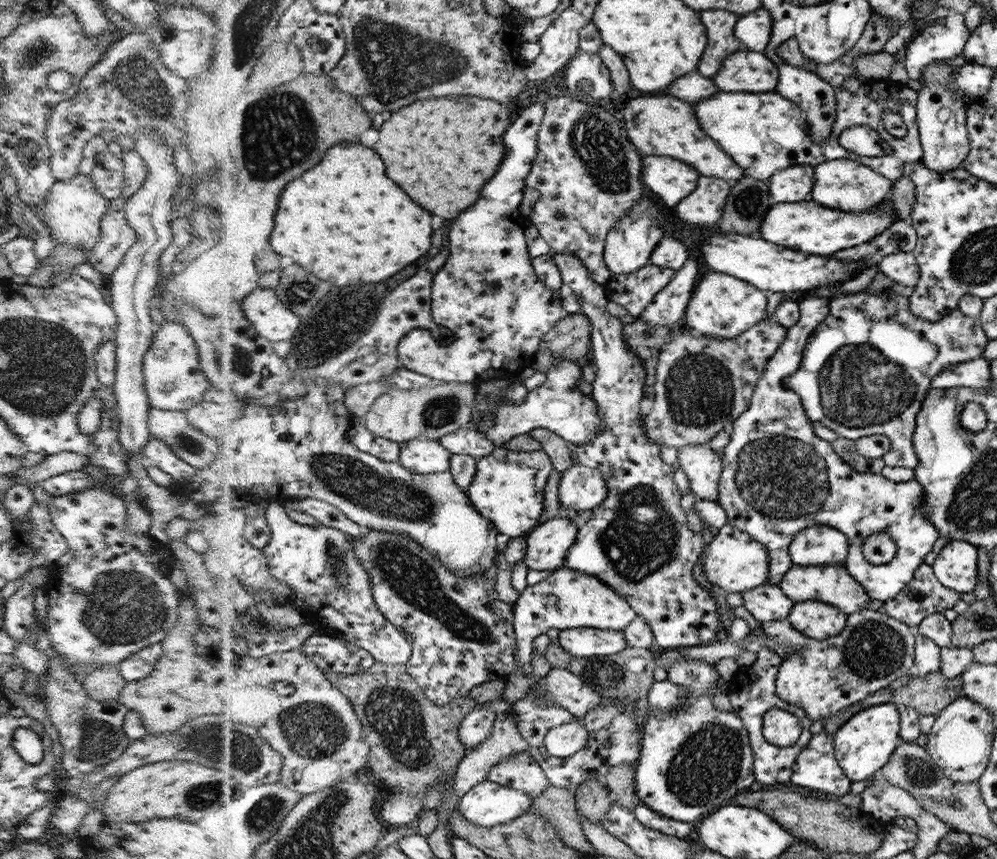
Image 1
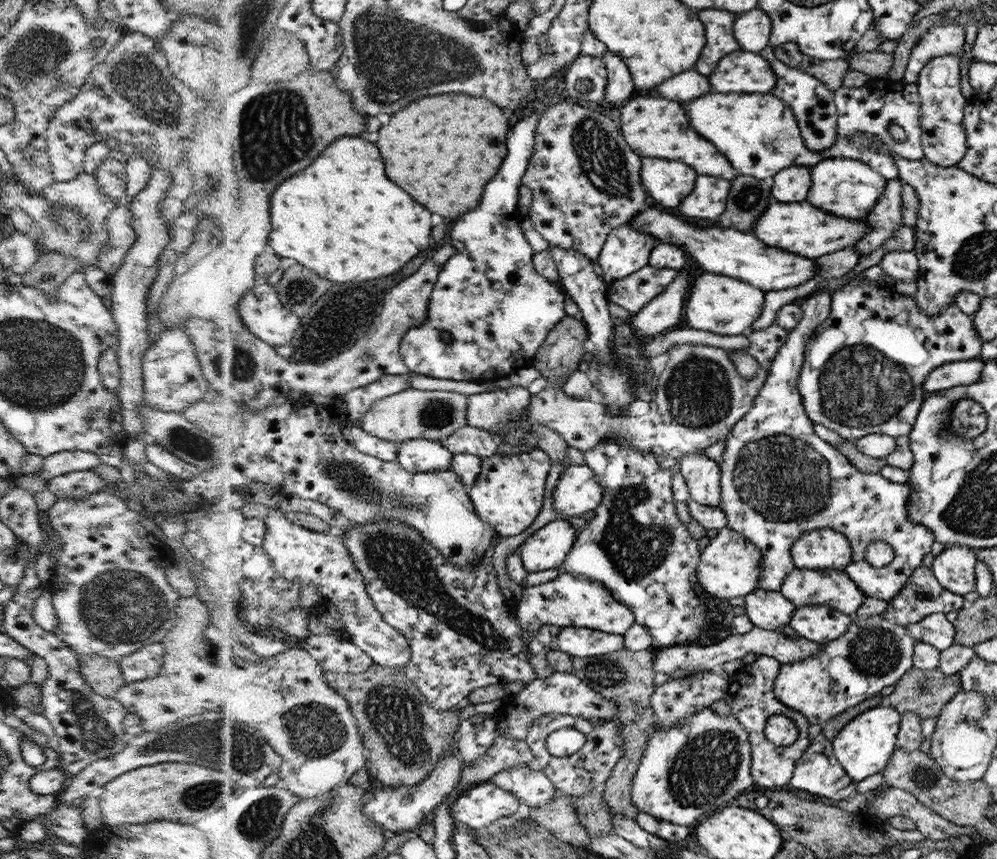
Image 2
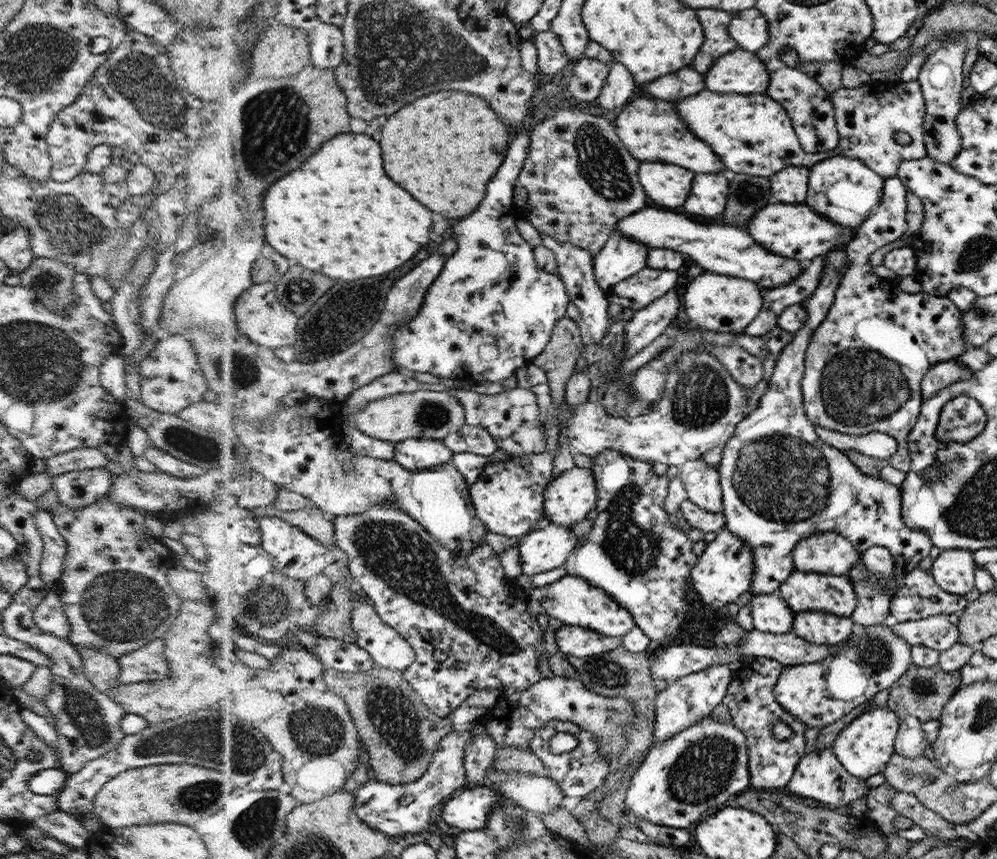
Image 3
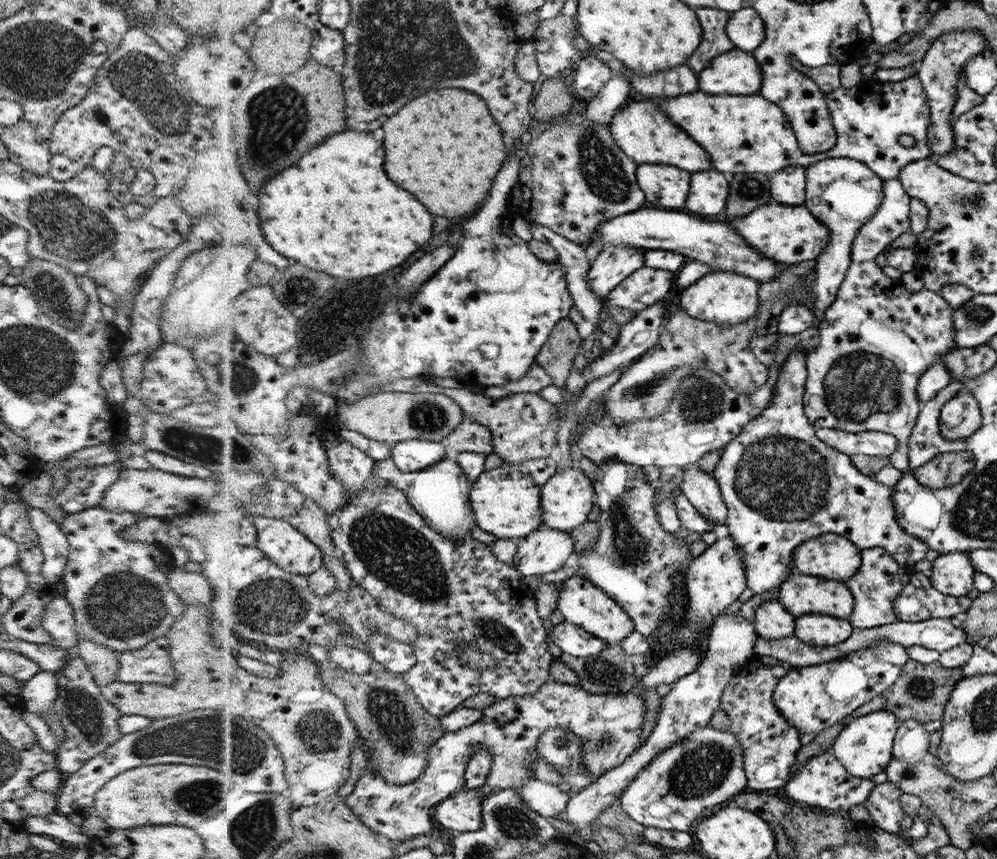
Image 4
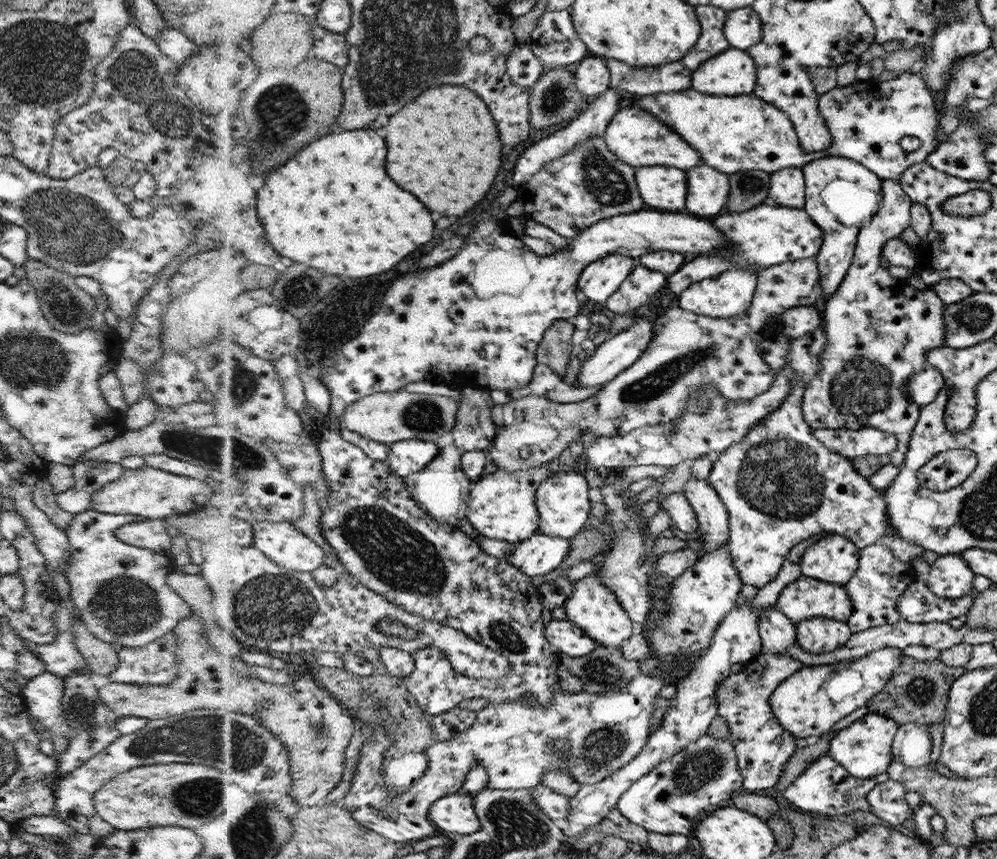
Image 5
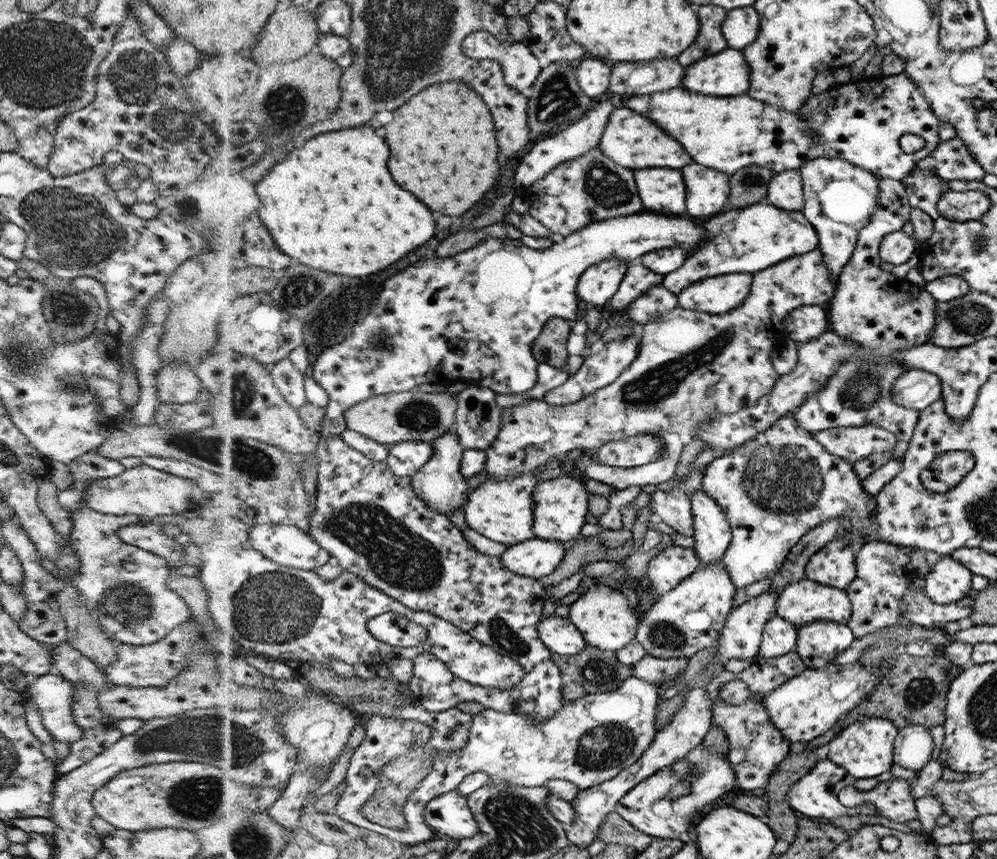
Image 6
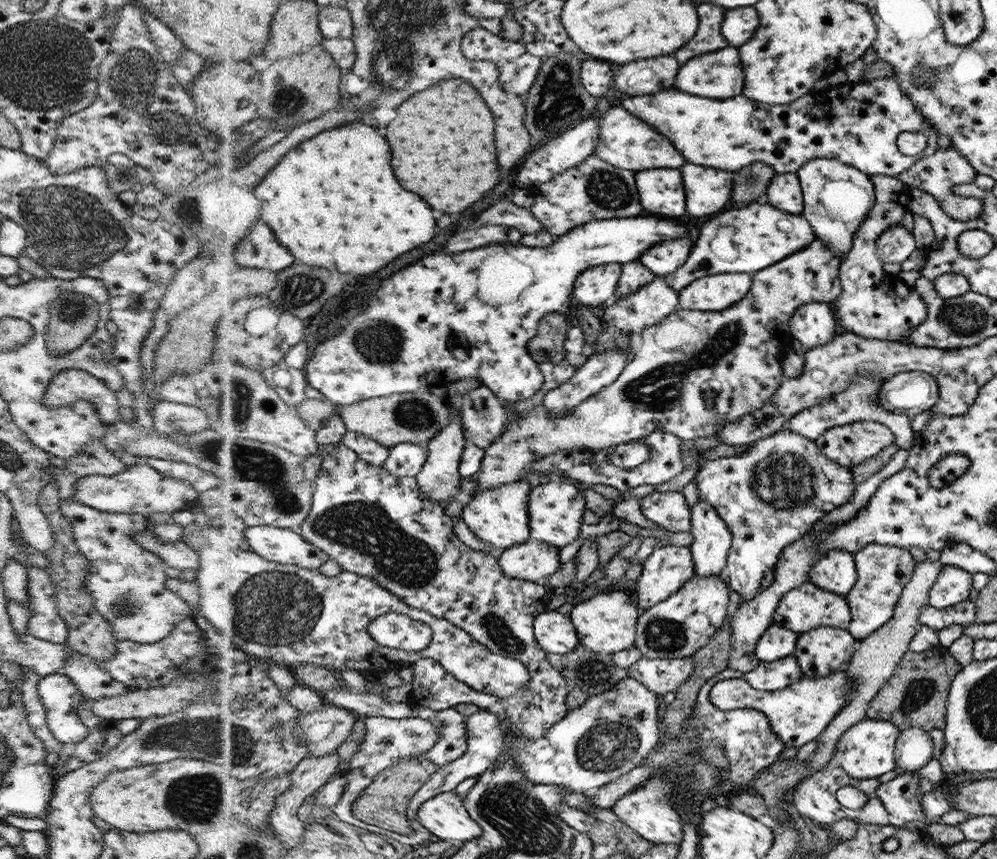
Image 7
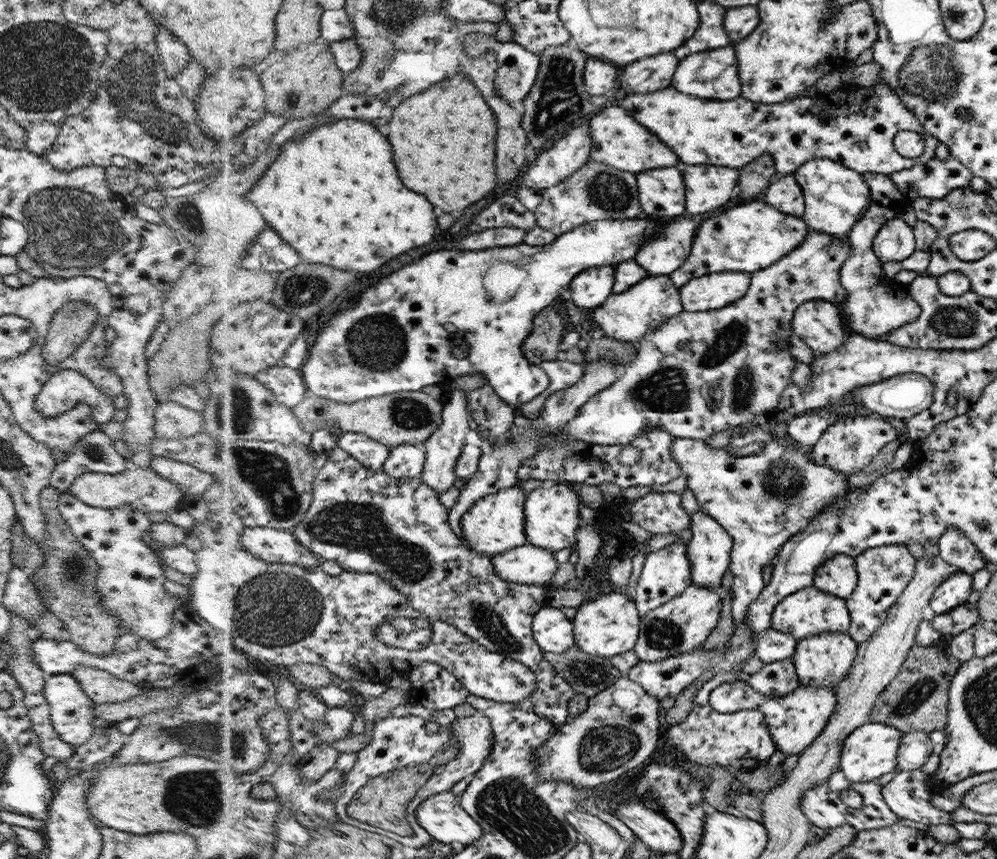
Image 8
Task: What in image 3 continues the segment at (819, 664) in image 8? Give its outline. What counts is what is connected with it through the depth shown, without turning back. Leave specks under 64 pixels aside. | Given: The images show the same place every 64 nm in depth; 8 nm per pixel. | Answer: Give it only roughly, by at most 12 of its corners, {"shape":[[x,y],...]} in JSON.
{"shape":[[823,610],[797,611],[796,636],[836,645],[852,636],[853,619]]}

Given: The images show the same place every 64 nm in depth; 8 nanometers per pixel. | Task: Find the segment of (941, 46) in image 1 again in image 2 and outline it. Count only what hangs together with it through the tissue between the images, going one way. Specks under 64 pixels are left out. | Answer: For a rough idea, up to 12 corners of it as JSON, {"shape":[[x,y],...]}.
{"shape":[[946,19],[918,39],[903,79],[917,83],[934,57],[964,53],[964,27]]}

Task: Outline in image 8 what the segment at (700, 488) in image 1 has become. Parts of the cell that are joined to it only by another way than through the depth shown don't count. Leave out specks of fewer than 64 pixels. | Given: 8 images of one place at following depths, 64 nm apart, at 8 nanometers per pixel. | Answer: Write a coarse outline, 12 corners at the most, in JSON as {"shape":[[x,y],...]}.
{"shape":[[691,514],[693,586],[722,586],[730,533],[712,516]]}

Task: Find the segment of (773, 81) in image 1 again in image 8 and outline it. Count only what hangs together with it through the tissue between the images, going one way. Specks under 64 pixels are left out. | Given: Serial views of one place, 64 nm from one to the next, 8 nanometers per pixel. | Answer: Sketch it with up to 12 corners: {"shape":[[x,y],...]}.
{"shape":[[733,44],[684,58],[672,86],[698,98],[741,96]]}

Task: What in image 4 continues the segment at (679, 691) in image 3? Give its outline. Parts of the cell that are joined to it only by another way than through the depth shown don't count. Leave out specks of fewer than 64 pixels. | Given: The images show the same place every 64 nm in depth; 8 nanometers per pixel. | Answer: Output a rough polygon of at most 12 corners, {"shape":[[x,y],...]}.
{"shape":[[718,615],[700,666],[661,696],[656,727],[629,760],[564,811],[588,827],[660,756],[709,724],[757,628]]}

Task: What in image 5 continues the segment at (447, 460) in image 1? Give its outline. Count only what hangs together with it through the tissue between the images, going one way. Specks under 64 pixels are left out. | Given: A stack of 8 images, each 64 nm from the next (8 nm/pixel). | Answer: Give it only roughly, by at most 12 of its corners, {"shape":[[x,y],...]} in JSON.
{"shape":[[421,439],[392,445],[389,465],[402,477],[440,457],[437,442]]}

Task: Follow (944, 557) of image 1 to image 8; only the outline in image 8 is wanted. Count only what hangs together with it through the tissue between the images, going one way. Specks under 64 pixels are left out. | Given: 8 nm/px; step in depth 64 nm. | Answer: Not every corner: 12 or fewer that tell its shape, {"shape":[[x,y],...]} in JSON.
{"shape":[[952,574],[933,592],[935,614],[965,604],[973,576]]}

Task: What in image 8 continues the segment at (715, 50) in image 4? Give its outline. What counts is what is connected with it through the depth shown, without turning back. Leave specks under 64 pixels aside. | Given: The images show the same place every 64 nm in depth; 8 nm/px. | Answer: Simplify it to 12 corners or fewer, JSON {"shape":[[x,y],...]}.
{"shape":[[698,2],[702,30],[676,58],[732,44],[725,30],[726,8]]}

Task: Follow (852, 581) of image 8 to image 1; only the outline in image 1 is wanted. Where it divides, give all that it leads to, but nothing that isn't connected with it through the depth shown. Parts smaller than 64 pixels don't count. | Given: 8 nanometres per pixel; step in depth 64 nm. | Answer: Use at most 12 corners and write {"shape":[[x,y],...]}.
{"shape":[[826,525],[802,529],[794,565],[845,565],[849,539]]}

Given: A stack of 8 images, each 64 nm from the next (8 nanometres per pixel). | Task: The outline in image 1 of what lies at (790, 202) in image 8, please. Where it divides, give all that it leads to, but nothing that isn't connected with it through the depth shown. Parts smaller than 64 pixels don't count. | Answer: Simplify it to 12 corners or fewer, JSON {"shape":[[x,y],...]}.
{"shape":[[794,165],[767,182],[773,202],[808,201],[816,184],[810,165]]}

